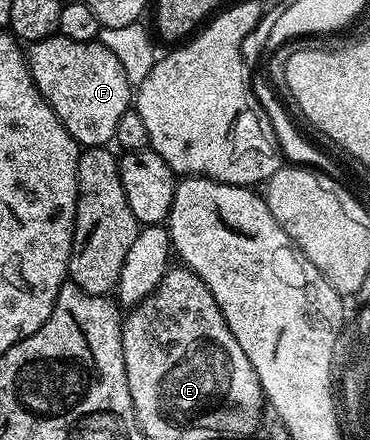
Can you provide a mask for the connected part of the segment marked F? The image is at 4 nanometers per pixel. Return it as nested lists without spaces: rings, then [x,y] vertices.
[[[62,36],[30,43],[26,56],[31,79],[40,96],[51,105],[61,124],[65,124],[65,128],[75,137],[80,147],[107,146],[115,137],[117,120],[121,120],[121,116],[125,116],[125,112],[133,106],[133,83],[125,76],[125,68],[121,68],[117,56],[113,56],[113,52],[109,52],[109,48],[105,48],[98,40],[78,42]]]

